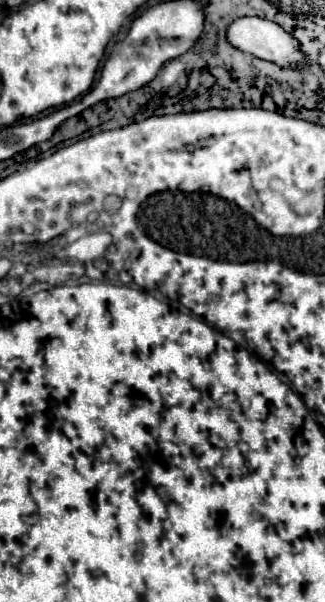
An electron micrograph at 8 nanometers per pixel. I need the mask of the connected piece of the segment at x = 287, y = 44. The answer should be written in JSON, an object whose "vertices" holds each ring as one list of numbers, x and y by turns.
{"vertices":[[261,17,235,19,227,25,225,39,231,47,281,67,297,67,305,59,297,39,285,33,277,23]]}

